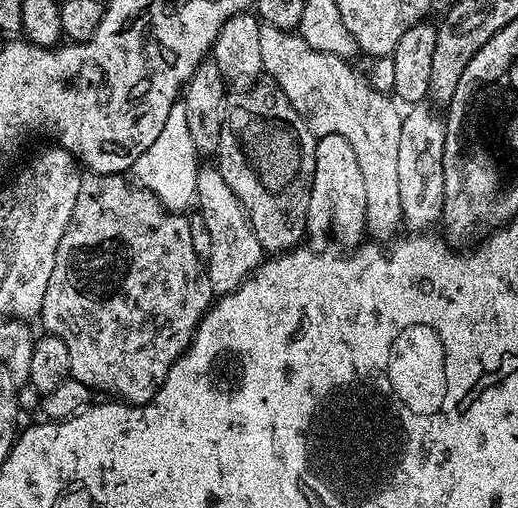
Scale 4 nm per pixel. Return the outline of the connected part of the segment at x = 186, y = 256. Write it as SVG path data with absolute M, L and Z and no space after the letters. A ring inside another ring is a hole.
M96 173L82 174L79 185L79 197L75 197L75 209L71 213L71 221L67 221L67 229L63 233L63 241L59 241L59 249L55 253L55 269L51 269L51 281L47 281L47 293L43 293L43 305L39 323L45 326L48 334L59 337L63 345L67 345L67 353L71 353L69 375L75 381L83 381L94 392L106 391L106 396L140 405L151 401L155 393L163 385L171 365L179 356L185 354L193 341L193 334L201 324L201 319L215 302L213 286L209 280L209 272L203 266L203 260L191 246L191 225L188 218L181 213L170 213L150 191L134 185L124 174L98 175Z

